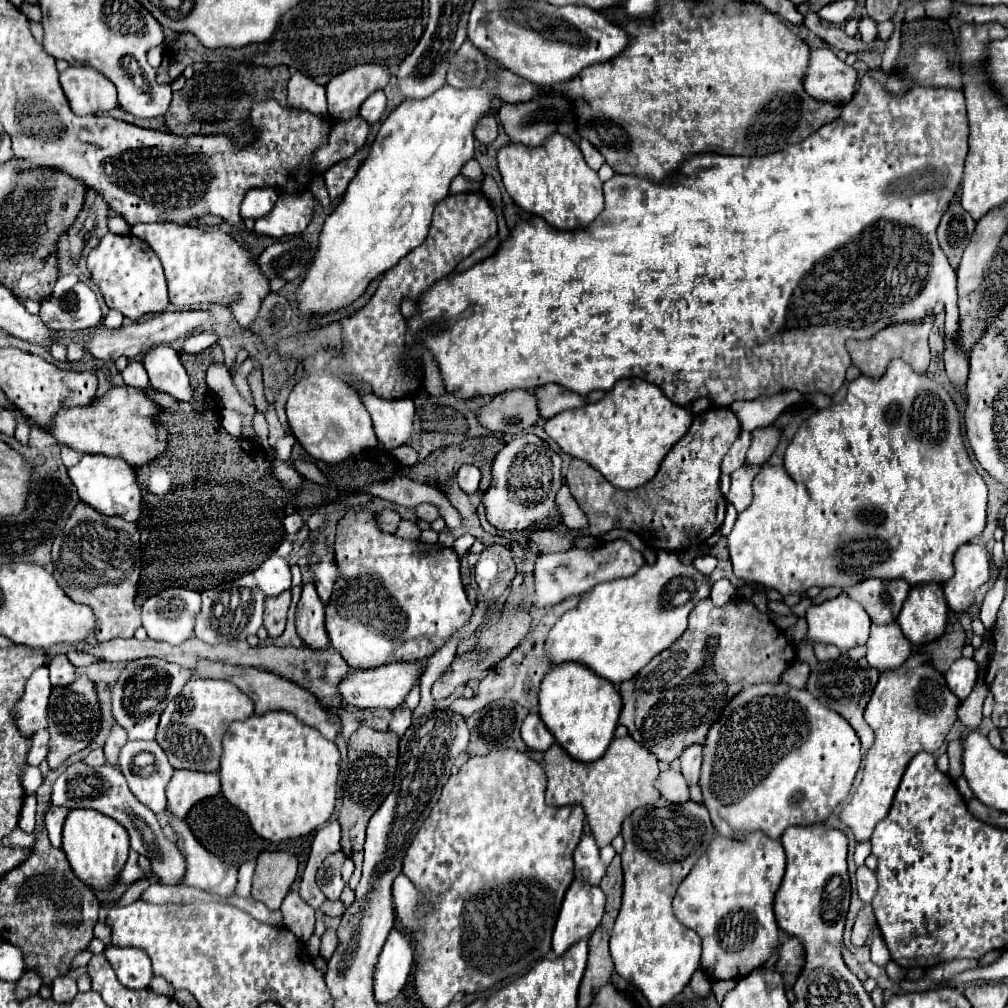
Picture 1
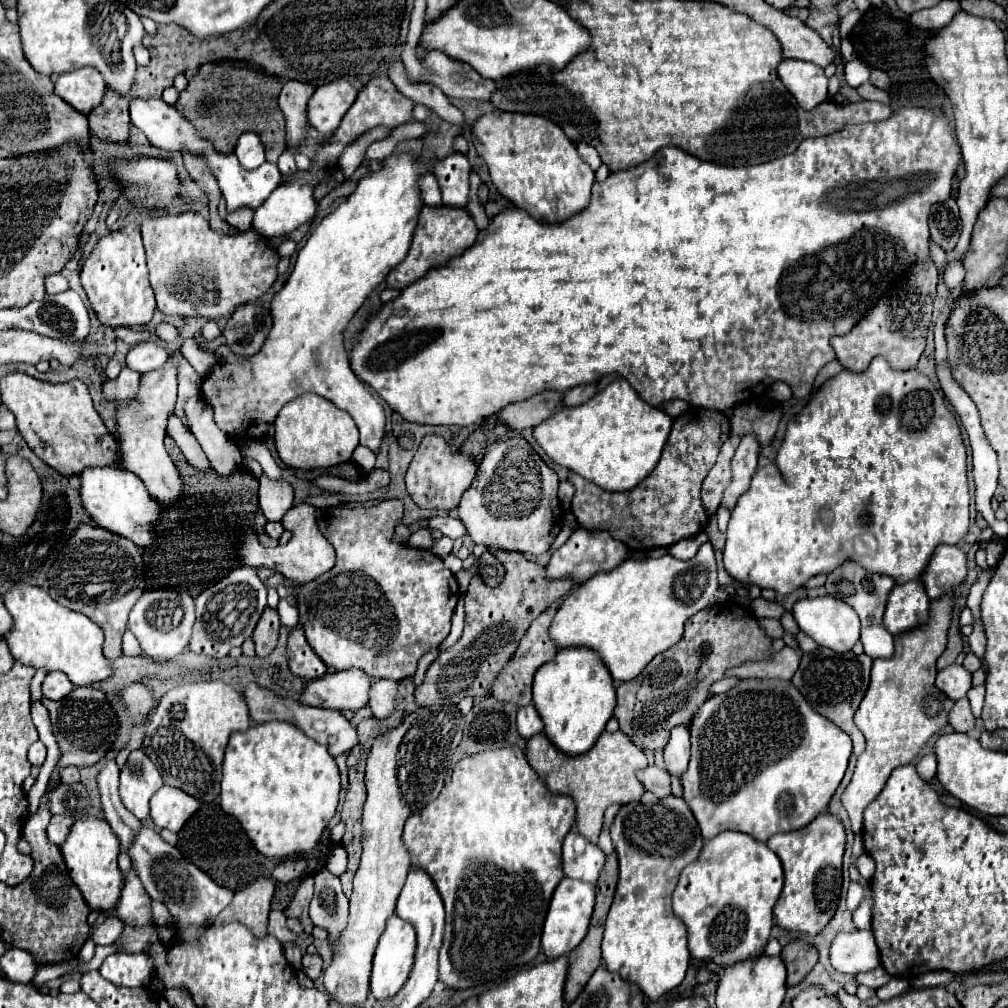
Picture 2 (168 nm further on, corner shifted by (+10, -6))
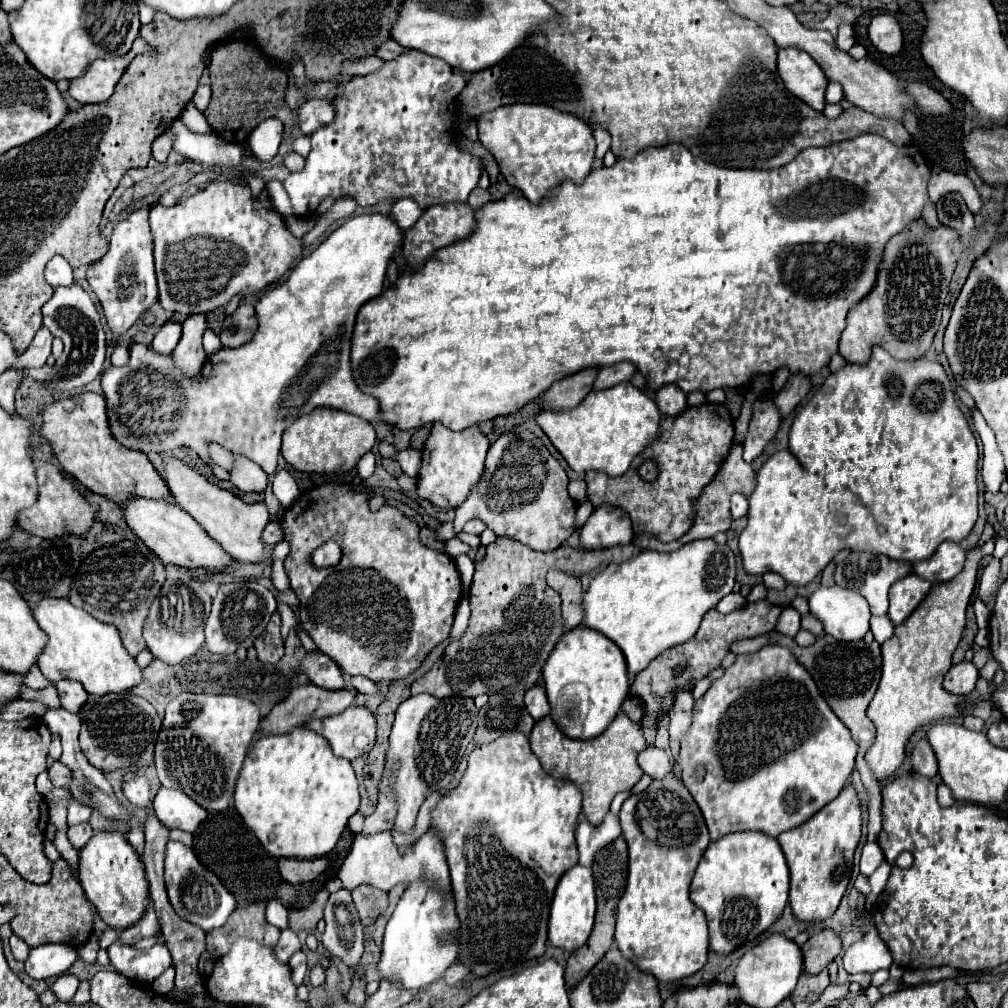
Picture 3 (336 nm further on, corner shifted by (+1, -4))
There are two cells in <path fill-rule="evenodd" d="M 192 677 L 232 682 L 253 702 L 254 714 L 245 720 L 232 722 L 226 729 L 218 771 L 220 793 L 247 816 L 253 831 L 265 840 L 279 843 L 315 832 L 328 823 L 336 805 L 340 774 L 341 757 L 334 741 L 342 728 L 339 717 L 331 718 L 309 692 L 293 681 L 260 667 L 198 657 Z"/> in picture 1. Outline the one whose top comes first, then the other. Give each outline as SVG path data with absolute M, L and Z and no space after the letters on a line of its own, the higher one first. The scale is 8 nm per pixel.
M198 657L196 666L192 671L192 677L232 682L252 700L254 714L260 715L270 711L289 712L289 714L296 716L302 724L312 726L312 728L321 732L328 740L334 741L342 728L339 717L331 718L324 708L320 708L317 700L312 695L309 695L309 692L298 687L293 681L281 678L274 672L262 670L260 667Z
M270 711L232 722L222 738L220 793L247 816L253 831L261 838L276 843L297 839L324 826L334 812L341 763L337 748L335 741L302 724L289 712Z

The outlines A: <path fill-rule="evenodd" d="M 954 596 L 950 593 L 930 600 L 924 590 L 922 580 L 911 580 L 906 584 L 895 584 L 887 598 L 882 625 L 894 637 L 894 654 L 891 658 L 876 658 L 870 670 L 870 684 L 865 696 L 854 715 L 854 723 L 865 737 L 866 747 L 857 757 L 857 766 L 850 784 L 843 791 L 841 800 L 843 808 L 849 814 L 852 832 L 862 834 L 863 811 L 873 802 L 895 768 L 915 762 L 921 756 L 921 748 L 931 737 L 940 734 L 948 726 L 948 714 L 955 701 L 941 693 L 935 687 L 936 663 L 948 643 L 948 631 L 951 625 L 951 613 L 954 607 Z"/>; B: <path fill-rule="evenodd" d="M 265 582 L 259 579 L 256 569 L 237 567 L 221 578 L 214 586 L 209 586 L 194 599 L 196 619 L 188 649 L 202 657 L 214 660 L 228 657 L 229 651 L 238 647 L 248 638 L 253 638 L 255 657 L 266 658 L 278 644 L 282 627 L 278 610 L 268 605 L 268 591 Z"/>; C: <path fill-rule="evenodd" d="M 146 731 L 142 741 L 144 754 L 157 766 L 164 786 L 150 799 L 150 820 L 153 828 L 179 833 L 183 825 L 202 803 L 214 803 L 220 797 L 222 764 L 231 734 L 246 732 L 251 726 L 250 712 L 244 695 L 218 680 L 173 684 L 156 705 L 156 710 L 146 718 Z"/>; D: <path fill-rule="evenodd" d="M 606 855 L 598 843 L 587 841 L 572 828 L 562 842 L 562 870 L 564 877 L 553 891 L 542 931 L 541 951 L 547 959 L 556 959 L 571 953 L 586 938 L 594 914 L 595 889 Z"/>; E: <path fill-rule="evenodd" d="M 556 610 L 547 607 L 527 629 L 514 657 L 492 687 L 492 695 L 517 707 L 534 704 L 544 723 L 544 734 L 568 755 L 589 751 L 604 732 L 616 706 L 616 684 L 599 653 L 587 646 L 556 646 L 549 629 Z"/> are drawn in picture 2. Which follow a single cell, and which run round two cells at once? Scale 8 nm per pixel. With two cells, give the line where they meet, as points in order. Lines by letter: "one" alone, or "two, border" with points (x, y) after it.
A: two, border (930, 600), (926, 619), (920, 625), (906, 629), (894, 637)
B: two, border (268, 605), (260, 614), (251, 634), (252, 636)
C: two, border (164, 785), (172, 785), (182, 789), (201, 803)
D: two, border (564, 876), (583, 879), (593, 885)
E: two, border (559, 648), (556, 654), (533, 674), (531, 684), (532, 703)

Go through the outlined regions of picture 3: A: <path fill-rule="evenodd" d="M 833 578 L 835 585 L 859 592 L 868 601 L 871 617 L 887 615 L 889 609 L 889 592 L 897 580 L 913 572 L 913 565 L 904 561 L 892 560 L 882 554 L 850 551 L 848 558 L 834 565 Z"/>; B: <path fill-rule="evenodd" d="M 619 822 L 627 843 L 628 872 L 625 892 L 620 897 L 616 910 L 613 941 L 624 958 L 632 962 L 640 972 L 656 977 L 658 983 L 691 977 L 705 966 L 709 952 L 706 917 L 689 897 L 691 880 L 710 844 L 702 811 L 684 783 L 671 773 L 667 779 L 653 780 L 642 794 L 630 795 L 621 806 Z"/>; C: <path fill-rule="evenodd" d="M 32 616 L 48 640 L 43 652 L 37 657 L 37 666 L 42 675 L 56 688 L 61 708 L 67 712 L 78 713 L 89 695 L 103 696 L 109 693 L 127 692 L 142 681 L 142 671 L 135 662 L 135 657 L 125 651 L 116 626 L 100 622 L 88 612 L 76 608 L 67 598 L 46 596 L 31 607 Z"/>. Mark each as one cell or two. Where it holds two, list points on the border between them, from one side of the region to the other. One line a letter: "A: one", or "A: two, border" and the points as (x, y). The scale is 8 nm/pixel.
A: one
B: one
C: two, border (53, 685), (59, 679), (76, 679), (88, 695)

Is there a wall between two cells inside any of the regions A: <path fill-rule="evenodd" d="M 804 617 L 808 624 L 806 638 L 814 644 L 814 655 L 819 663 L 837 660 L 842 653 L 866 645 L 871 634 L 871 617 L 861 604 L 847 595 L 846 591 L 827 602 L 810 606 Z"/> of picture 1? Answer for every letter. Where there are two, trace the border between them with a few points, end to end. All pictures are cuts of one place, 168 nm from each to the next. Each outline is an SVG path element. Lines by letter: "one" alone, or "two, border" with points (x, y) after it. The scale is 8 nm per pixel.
A: two, border (814, 645), (818, 642), (831, 644), (842, 652)

